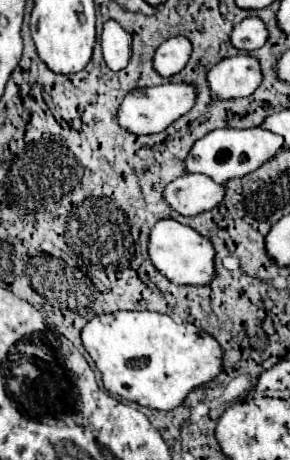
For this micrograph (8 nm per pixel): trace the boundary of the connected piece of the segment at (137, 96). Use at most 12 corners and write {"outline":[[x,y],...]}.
{"outline":[[190,84],[128,92],[116,122],[134,136],[158,134],[192,108]]}

